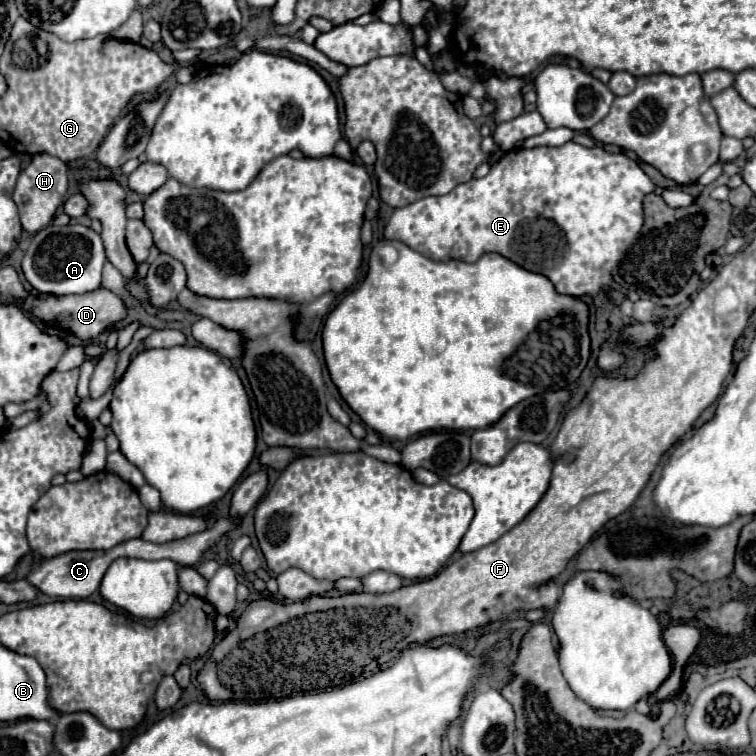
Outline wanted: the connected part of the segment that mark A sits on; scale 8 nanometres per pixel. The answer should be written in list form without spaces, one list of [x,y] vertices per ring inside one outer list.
[[[47,225],[41,229],[29,249],[25,251],[21,269],[33,289],[51,295],[73,295],[89,293],[101,285],[101,269],[105,263],[105,249],[99,233],[85,225]]]

